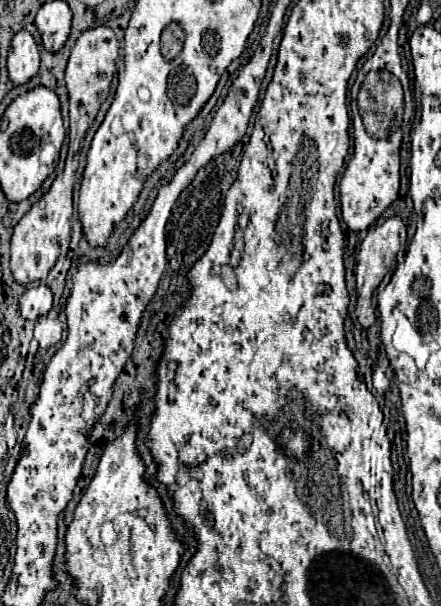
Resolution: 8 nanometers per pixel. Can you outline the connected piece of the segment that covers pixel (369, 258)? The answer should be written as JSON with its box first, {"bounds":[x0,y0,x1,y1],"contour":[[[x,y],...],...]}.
{"bounds":[355,216,407,328],"contour":[[[393,216],[393,218],[387,218],[385,222],[377,224],[375,228],[369,230],[369,234],[365,236],[365,240],[361,242],[361,248],[359,248],[359,258],[357,258],[357,306],[355,306],[355,312],[357,312],[357,318],[359,318],[359,324],[363,328],[369,328],[375,324],[375,310],[373,310],[373,292],[375,288],[381,284],[383,276],[391,270],[391,266],[395,264],[395,256],[399,252],[400,248],[406,242],[407,227],[401,218]]]}

